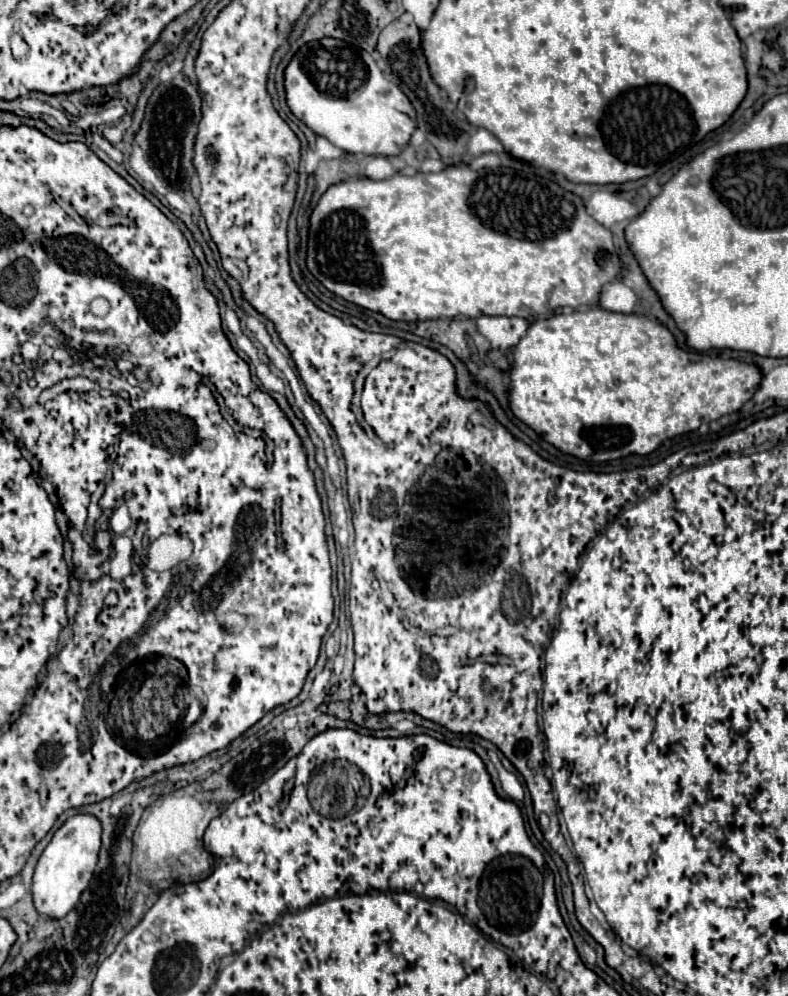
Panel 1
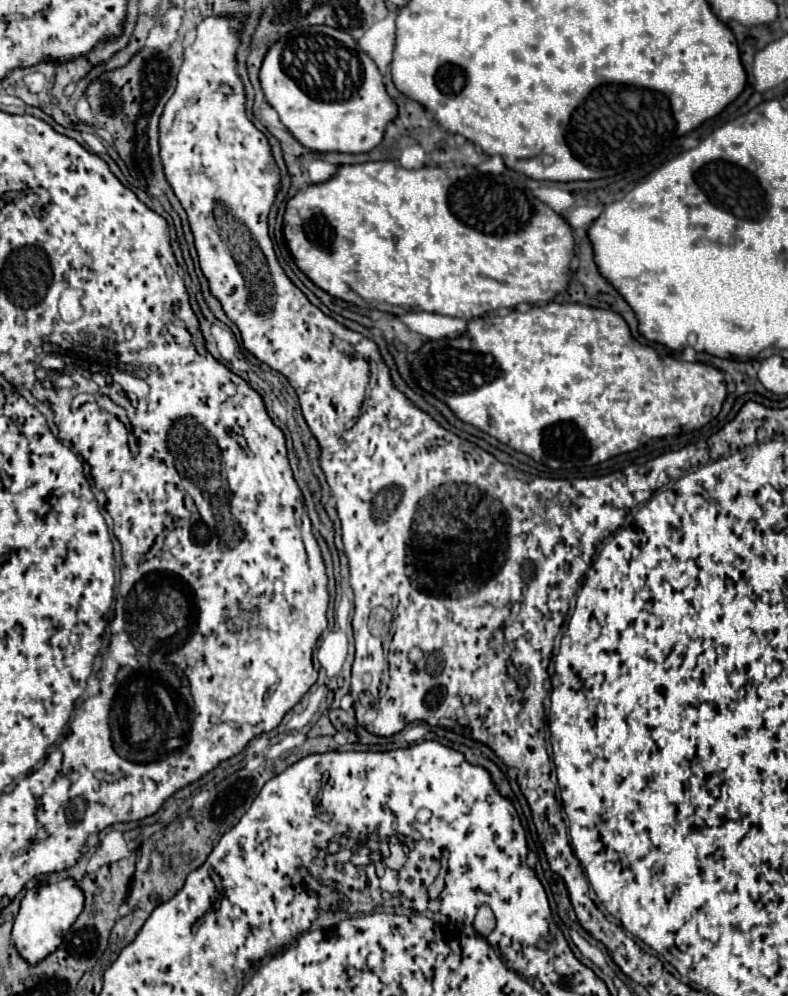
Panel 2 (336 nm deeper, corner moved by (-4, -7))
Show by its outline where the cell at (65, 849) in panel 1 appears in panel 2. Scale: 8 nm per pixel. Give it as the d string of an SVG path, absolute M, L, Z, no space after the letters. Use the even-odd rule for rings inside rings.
M63 878L53 884L39 884L27 890L25 898L21 900L21 910L13 924L13 942L19 954L23 958L29 958L29 962L37 962L49 956L53 950L57 950L65 932L81 914L83 902L85 902L83 888L73 878Z

